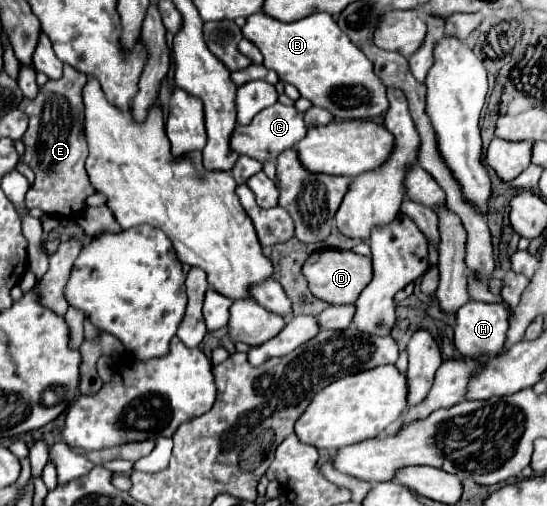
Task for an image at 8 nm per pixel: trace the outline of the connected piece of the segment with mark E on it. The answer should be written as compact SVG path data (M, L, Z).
M63 66L63 76L59 80L49 80L41 90L39 98L23 100L19 110L29 116L29 128L23 136L25 156L23 162L35 172L35 182L25 196L25 206L41 208L49 216L75 218L85 210L85 200L95 194L89 176L85 172L85 158L89 152L83 134L83 86L87 76L77 72L73 66Z

